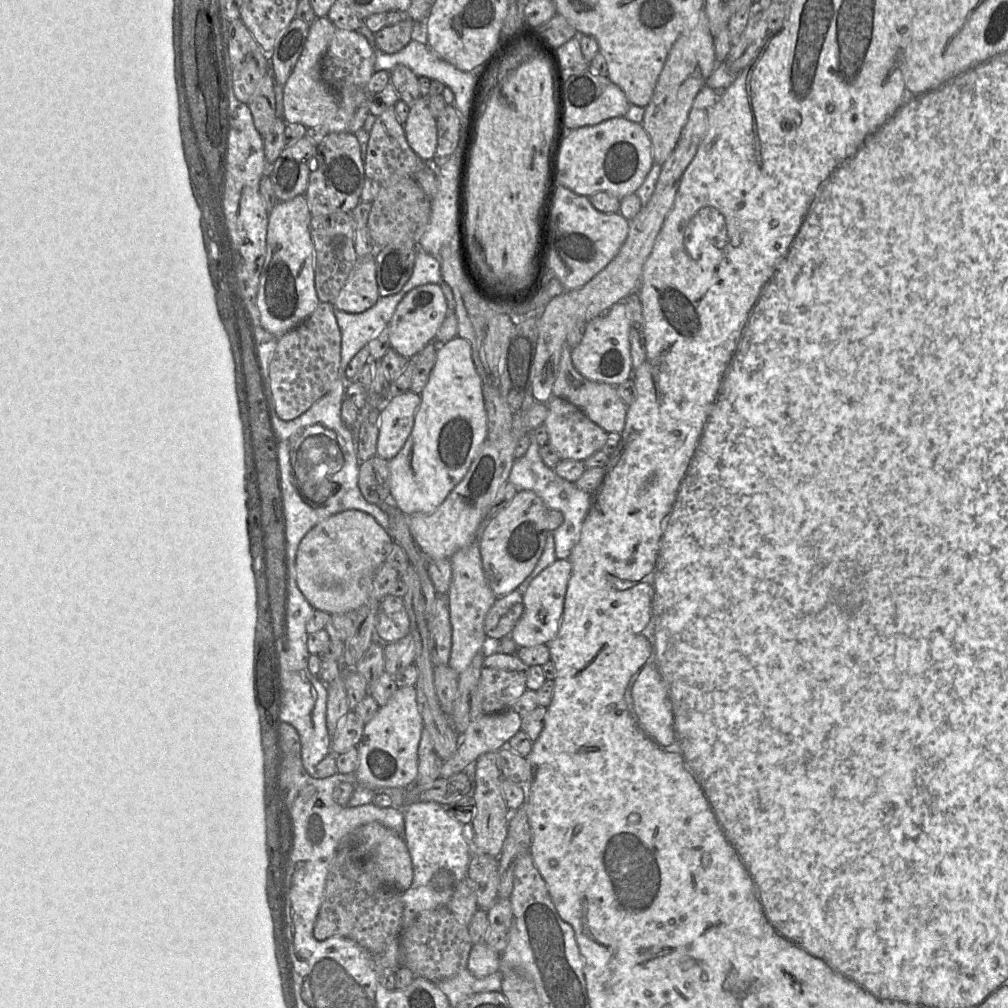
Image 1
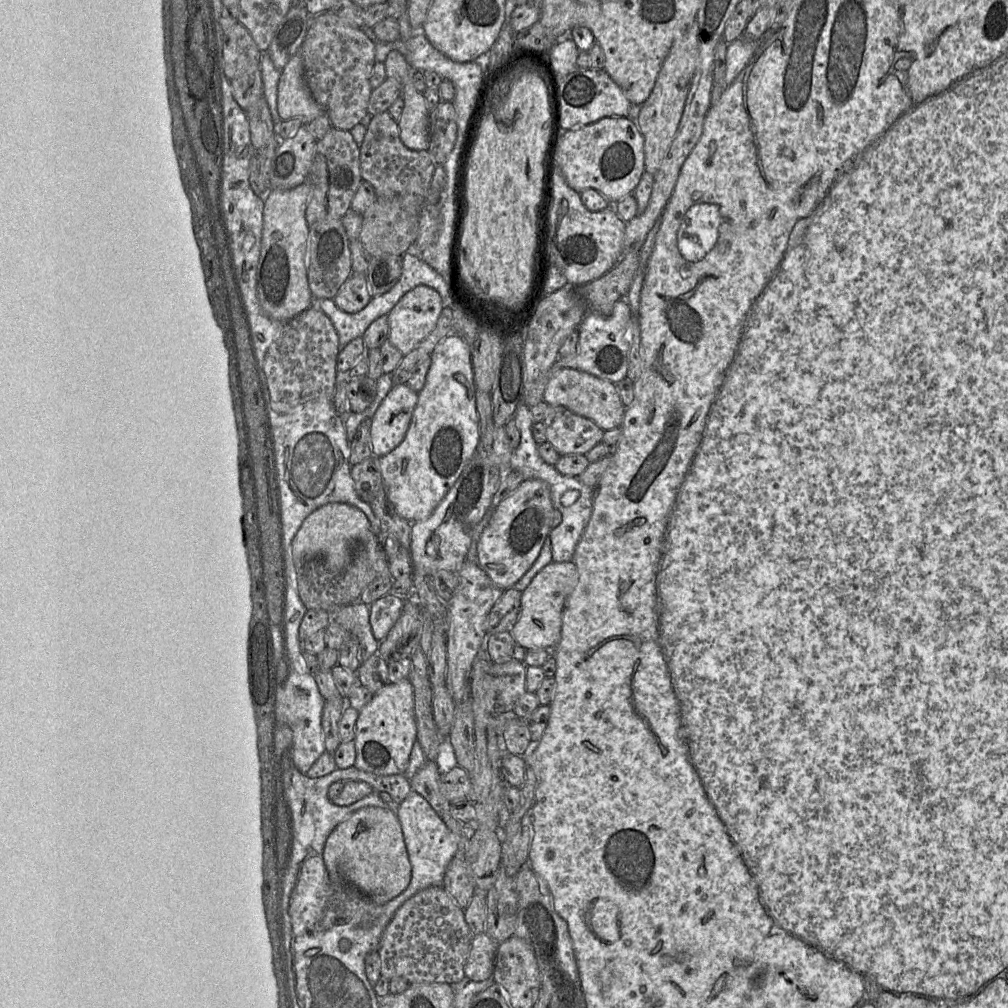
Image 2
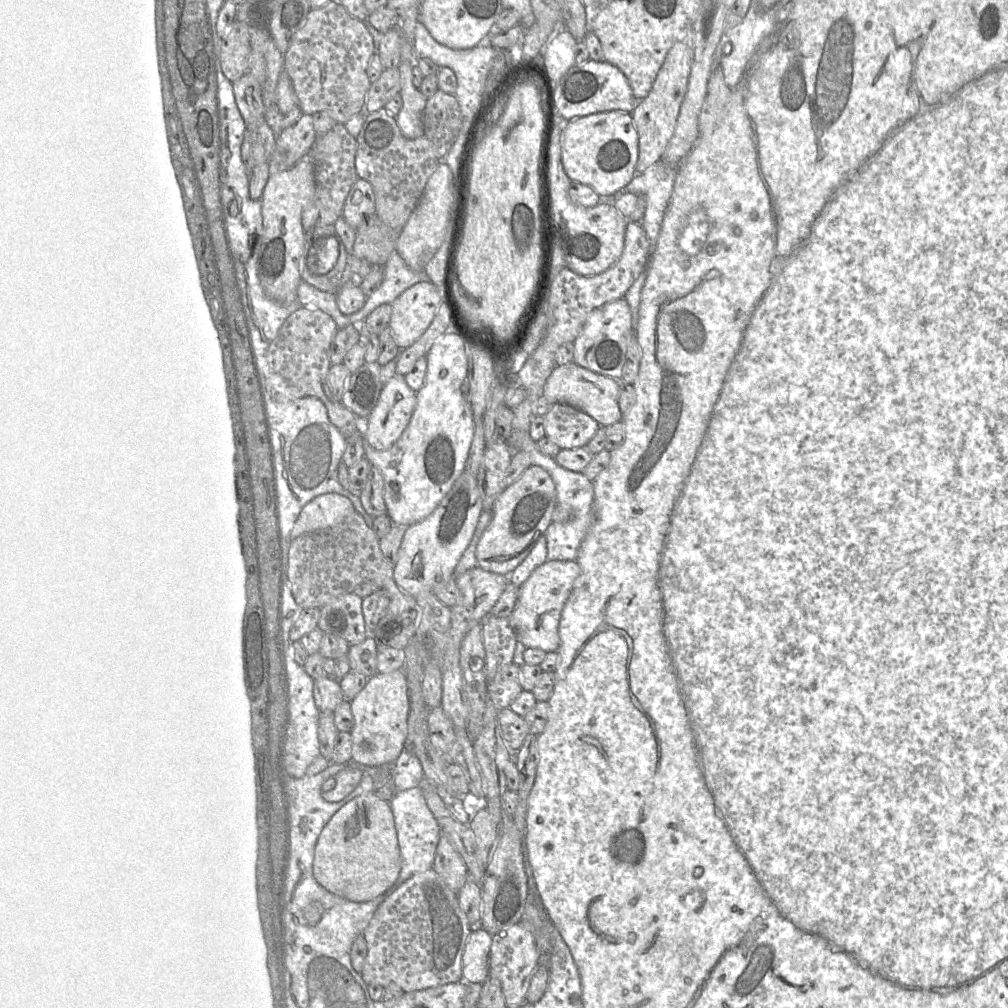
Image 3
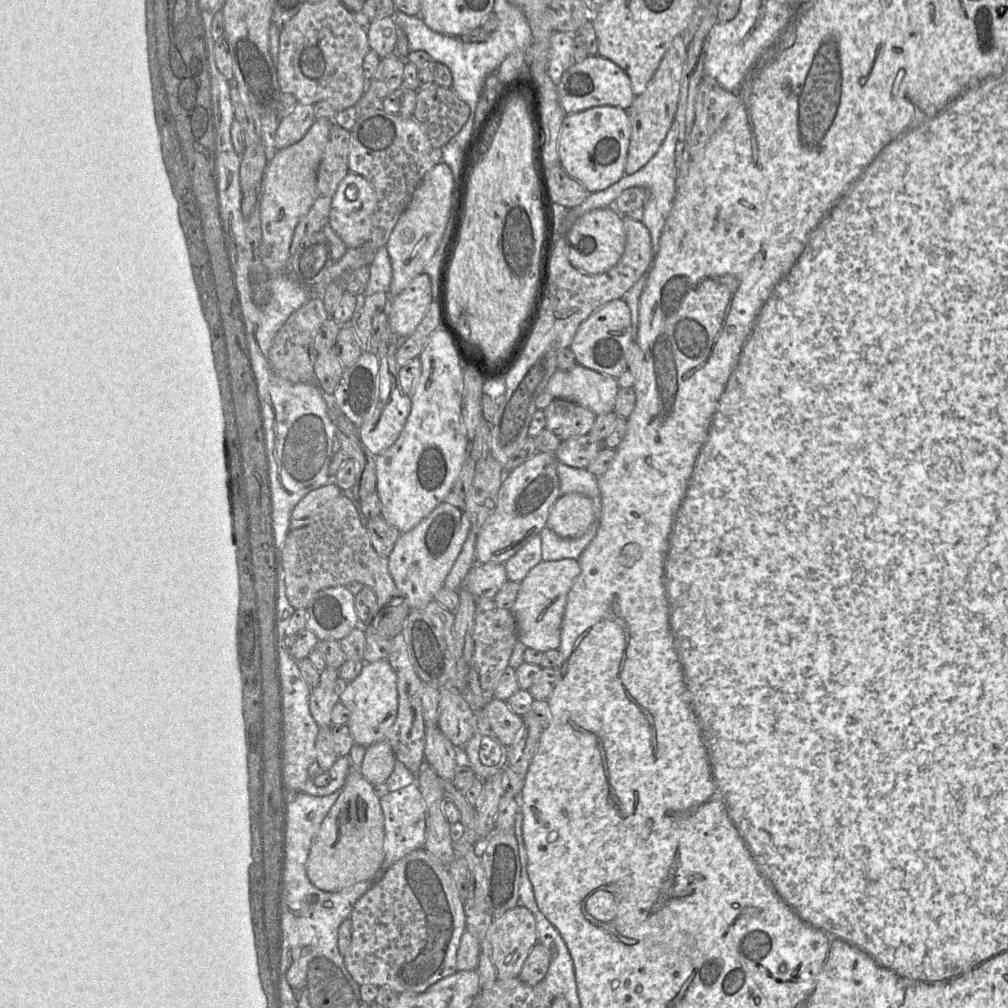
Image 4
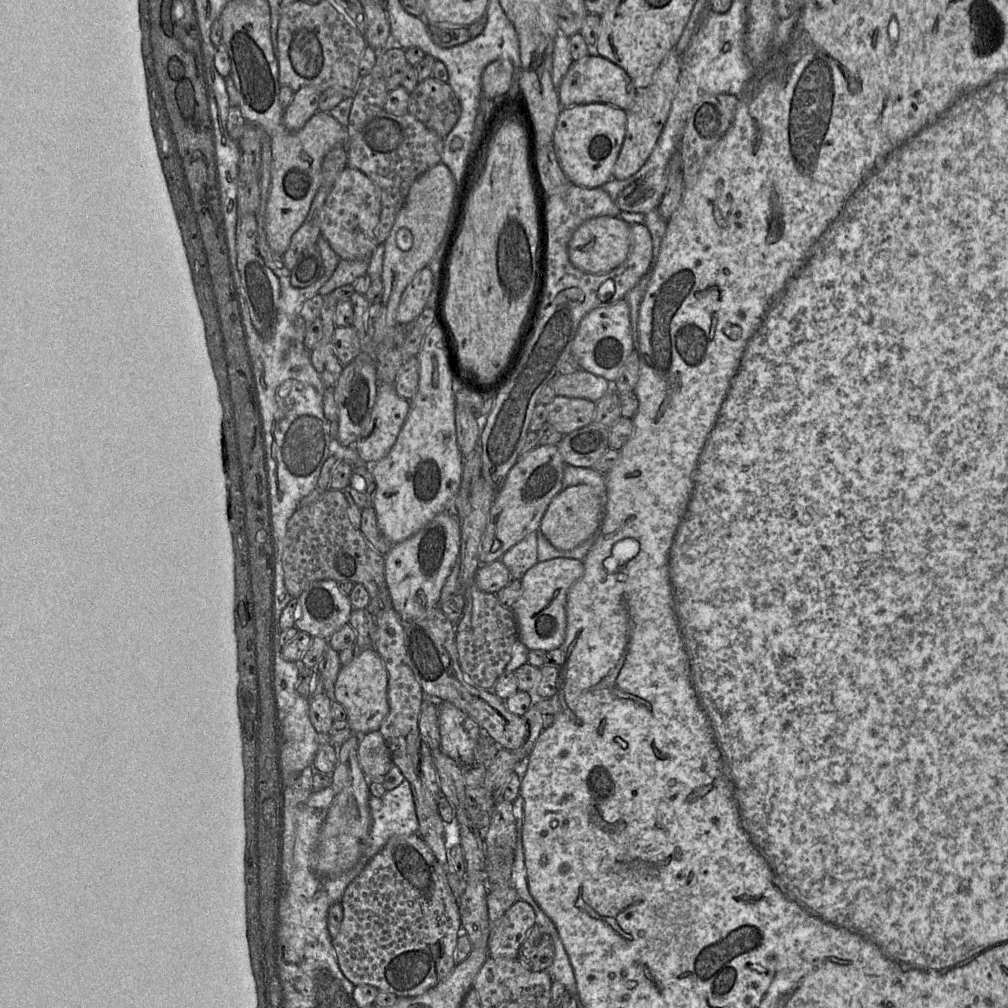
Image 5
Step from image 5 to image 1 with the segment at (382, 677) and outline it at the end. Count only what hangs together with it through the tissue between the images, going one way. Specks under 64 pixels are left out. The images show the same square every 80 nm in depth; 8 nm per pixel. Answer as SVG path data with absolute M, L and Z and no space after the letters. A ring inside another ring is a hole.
M415 687L398 688L389 702L380 707L376 715L364 725L357 745L359 760L354 772L359 784L373 790L412 786L418 774L418 746L423 728Z

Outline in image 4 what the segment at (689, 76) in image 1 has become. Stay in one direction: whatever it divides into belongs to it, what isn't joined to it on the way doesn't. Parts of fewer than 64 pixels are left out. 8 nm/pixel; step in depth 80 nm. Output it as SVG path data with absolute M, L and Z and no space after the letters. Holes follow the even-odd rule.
M677 36L669 46L646 90L635 96L631 107L625 110L629 117L631 134L624 174L633 174L645 166L657 153L667 136L675 119L686 59L687 48L684 38Z

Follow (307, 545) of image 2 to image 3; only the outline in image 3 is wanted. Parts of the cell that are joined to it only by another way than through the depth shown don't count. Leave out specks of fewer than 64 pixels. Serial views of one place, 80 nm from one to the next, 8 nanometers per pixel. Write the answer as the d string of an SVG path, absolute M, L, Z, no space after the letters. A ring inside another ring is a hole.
M337 493L315 497L301 510L290 538L325 530L341 524L346 517L356 512L351 501Z

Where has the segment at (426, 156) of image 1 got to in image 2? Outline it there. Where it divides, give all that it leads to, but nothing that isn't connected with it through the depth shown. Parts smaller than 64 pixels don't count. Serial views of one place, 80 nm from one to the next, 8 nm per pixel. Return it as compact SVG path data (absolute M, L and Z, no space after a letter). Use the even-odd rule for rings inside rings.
M410 75L407 82L402 84L401 98L404 108L397 123L402 142L411 150L428 150L430 111L423 94L414 87L413 77Z

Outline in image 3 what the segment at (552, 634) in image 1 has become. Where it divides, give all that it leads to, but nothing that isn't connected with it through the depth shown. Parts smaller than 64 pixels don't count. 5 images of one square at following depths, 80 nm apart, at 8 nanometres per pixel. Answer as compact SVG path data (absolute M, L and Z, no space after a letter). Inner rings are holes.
M577 560L547 561L532 572L519 589L518 600L510 617L517 642L526 648L538 648L547 653L559 649L562 612L579 575L580 565Z

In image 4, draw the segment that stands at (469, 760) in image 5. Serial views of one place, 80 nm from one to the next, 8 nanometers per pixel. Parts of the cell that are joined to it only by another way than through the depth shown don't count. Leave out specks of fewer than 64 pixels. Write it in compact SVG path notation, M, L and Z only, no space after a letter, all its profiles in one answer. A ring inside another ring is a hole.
M453 687L441 688L437 726L446 738L461 749L471 740L475 725L475 713L464 695Z

